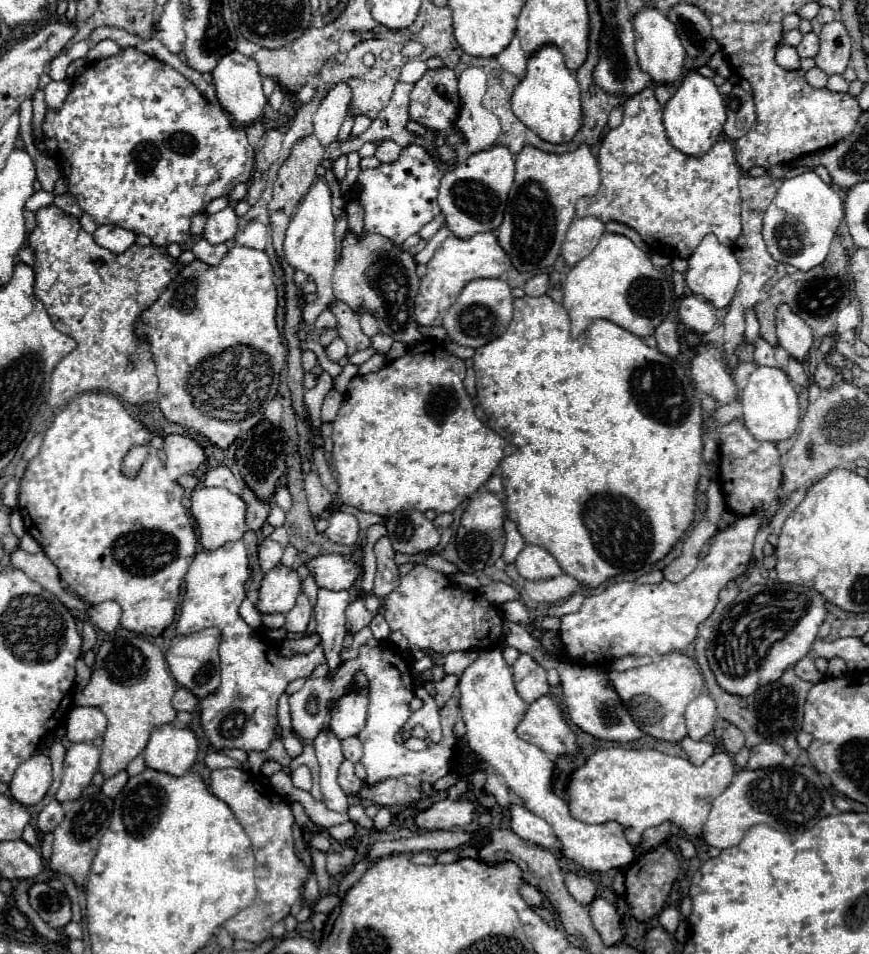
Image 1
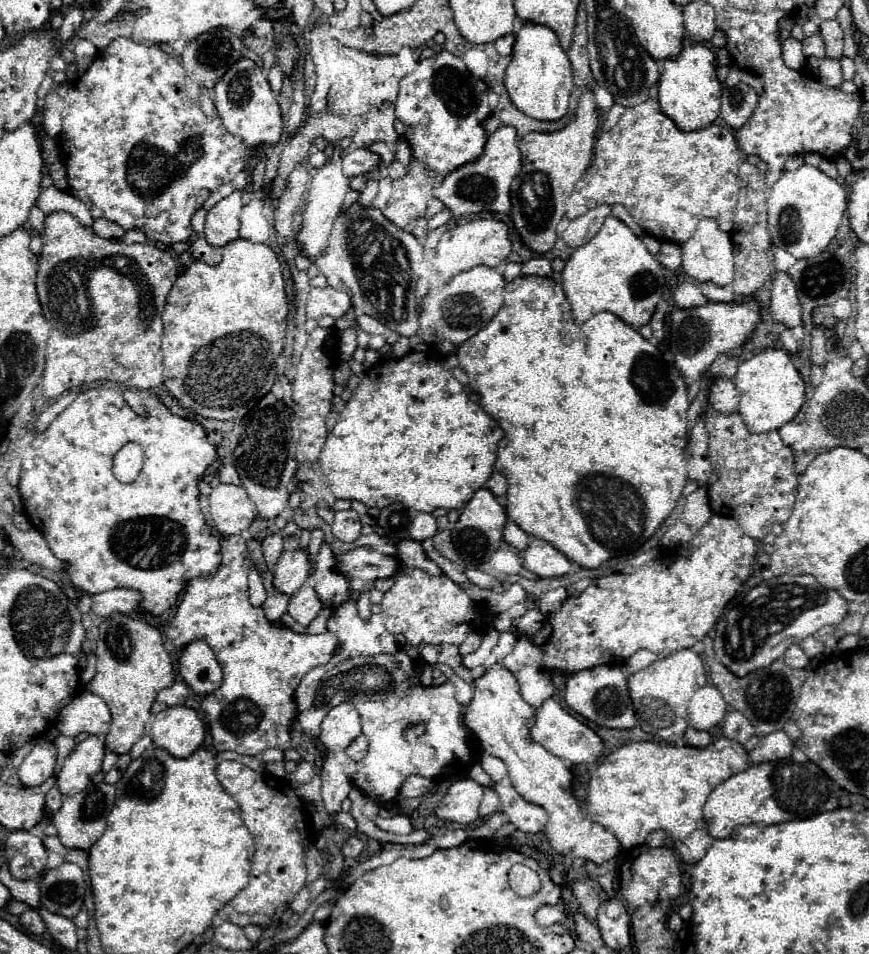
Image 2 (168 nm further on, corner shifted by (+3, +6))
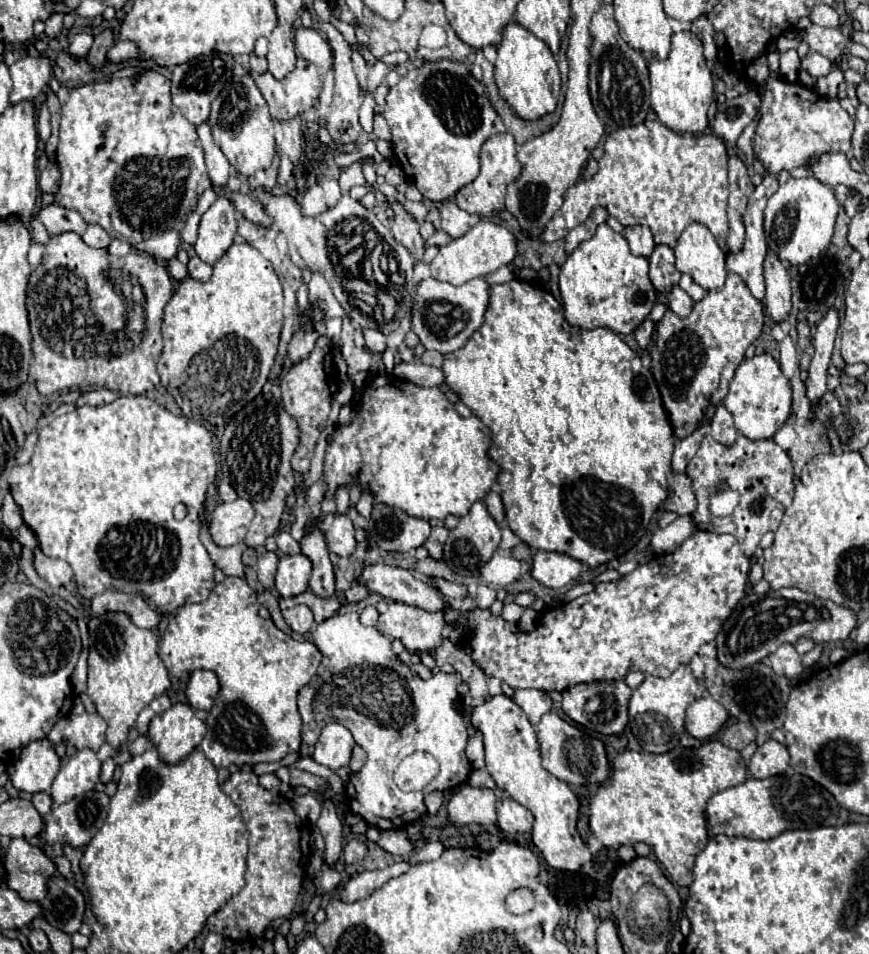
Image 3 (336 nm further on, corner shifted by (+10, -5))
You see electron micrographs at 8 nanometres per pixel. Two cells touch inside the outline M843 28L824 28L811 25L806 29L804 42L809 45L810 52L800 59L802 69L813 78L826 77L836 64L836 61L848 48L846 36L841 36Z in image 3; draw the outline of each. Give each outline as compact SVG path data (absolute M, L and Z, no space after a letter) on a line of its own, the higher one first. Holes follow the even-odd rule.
M811 25L806 29L804 42L809 45L810 51L817 52L830 60L833 65L848 48L846 36L841 36L843 28L824 28L823 26Z
M810 51L803 59L800 59L802 69L807 71L813 78L826 77L834 65L830 60L827 60L825 56L820 55L817 52Z

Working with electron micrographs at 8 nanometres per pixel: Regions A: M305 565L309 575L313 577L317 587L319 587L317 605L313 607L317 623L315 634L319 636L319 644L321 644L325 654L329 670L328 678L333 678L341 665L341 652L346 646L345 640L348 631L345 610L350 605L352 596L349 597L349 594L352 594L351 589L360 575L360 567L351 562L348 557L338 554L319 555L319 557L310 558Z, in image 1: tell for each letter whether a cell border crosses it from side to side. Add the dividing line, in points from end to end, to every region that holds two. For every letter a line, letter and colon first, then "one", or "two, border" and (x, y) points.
A: two, border (319, 590), (323, 587), (332, 590), (347, 589), (350, 591)

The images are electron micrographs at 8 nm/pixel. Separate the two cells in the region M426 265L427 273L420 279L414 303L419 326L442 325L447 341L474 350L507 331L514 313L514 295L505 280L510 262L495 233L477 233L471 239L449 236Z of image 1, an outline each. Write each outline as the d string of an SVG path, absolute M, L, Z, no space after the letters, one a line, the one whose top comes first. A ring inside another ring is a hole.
M483 232L473 235L471 239L449 236L426 265L427 273L420 279L419 292L414 303L415 320L419 326L440 326L446 311L457 301L466 284L474 279L505 277L510 262L500 247L496 234Z
M505 277L474 279L463 288L457 301L449 307L442 319L442 327L447 333L447 341L477 350L493 339L501 337L511 324L514 295Z

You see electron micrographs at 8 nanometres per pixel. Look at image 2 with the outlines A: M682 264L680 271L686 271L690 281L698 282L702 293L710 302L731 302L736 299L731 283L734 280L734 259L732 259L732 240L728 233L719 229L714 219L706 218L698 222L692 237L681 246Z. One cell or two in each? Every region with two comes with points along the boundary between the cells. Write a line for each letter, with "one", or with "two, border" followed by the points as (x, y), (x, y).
A: two, border (698, 283), (710, 281), (720, 285), (730, 284)

